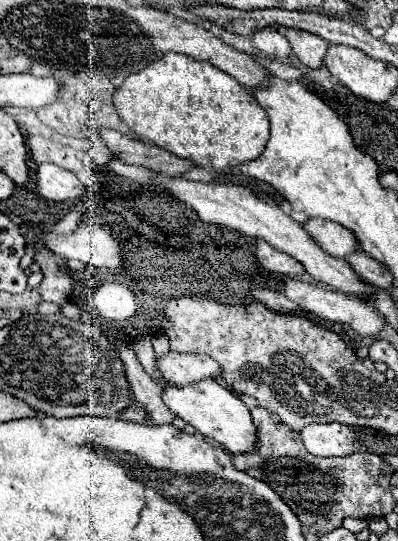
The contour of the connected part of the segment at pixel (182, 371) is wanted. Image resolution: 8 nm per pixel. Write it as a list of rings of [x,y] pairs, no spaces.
[[[170,352],[166,356],[158,356],[158,366],[168,382],[176,382],[180,386],[196,384],[208,378],[212,380],[222,378],[220,364],[210,356],[200,356],[200,354]]]

